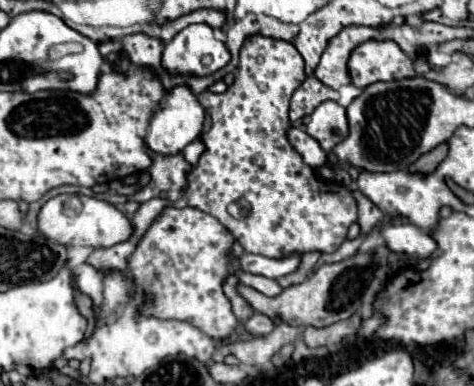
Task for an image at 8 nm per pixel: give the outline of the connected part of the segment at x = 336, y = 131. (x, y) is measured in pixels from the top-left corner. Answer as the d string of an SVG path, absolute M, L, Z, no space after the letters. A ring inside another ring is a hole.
M322 102L306 118L306 132L318 140L324 152L328 152L348 136L346 110L336 102Z

